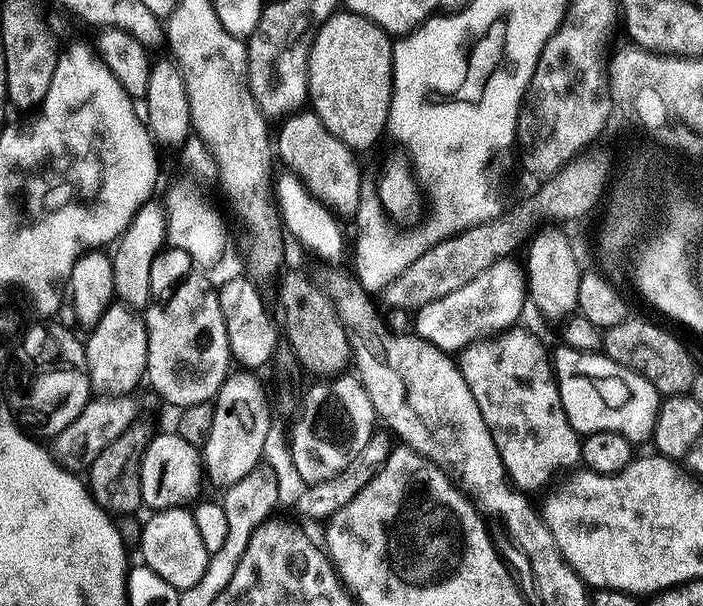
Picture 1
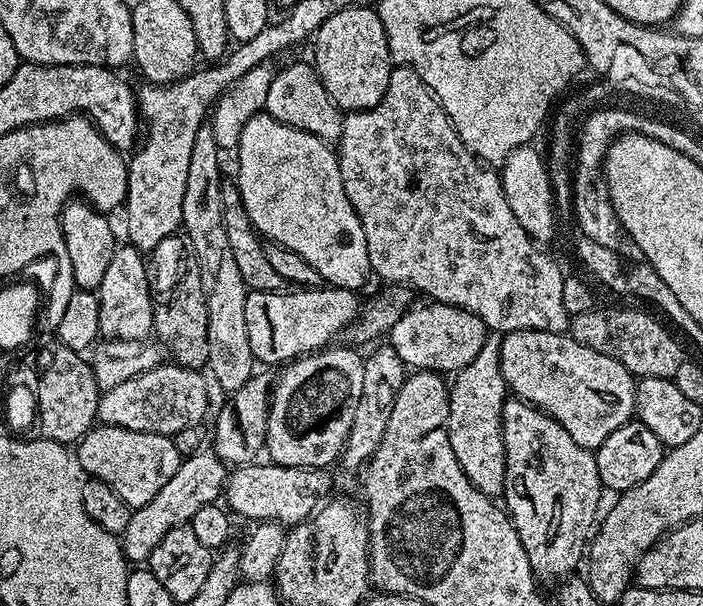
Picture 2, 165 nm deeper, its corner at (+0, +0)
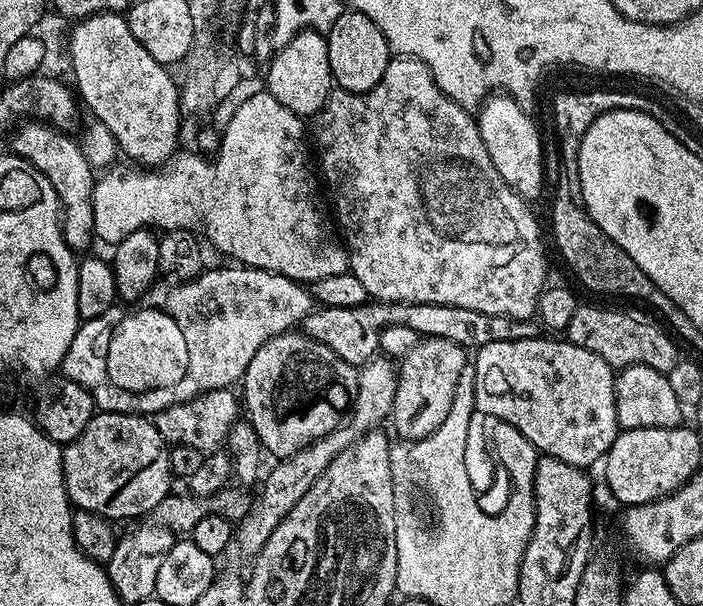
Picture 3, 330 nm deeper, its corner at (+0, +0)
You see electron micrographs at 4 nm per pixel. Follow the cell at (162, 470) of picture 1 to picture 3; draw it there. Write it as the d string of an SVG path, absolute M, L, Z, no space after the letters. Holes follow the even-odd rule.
M97 411L96 415L90 418L90 422L86 426L86 430L82 430L82 434L78 434L78 438L74 438L69 444L63 445L62 451L62 470L64 471L64 488L68 491L68 499L76 508L82 510L90 510L90 514L98 514L109 522L117 522L116 520L132 520L147 517L158 506L158 502L162 502L162 498L170 495L168 488L174 483L174 477L170 470L170 462L168 461L169 445L162 438L162 434L158 434L155 423L147 415L137 414L135 412L102 412Z

